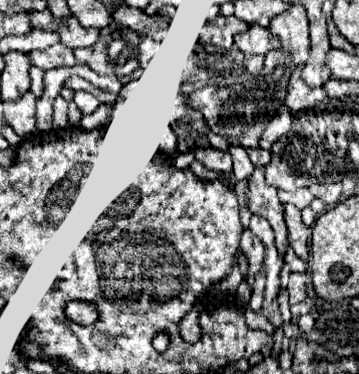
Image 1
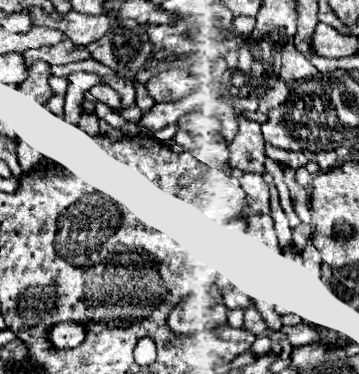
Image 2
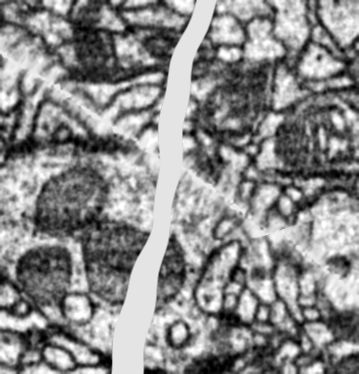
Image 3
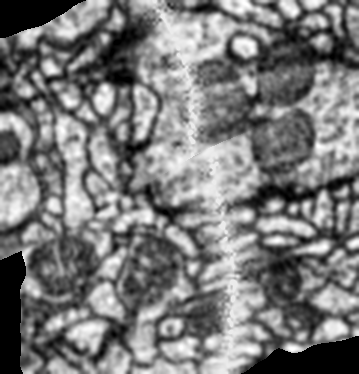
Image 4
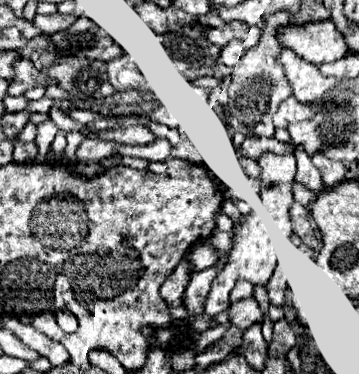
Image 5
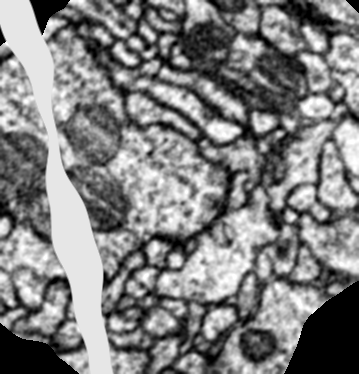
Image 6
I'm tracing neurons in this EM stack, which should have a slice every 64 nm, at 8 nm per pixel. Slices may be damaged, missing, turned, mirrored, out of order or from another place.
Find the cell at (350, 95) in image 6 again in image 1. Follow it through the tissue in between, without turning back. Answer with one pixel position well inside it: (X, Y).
(260, 9)

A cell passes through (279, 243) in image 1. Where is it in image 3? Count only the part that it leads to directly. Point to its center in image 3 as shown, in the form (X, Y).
(227, 184)

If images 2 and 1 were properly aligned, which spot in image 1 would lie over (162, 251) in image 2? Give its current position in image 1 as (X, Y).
(177, 232)

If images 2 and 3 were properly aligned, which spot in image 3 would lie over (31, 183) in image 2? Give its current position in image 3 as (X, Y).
(22, 158)

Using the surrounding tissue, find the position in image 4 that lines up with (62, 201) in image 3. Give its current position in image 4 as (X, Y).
(286, 140)

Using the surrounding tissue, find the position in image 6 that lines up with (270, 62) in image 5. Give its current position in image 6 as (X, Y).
(320, 146)

